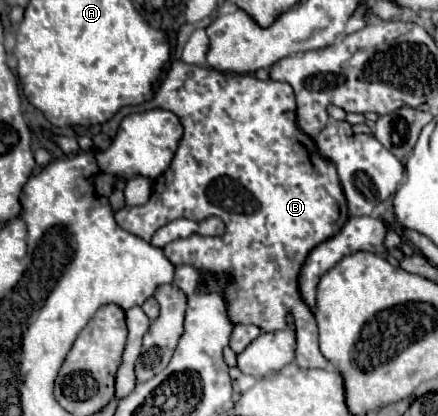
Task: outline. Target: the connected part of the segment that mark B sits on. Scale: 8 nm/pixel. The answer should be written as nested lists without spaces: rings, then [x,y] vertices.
[[[178,60],[172,64],[166,80],[150,102],[122,108],[114,118],[102,124],[102,132],[114,138],[116,128],[126,114],[152,108],[174,112],[182,122],[184,134],[178,142],[178,150],[168,172],[154,180],[150,200],[142,206],[116,212],[116,222],[124,230],[148,242],[162,224],[168,224],[176,218],[202,220],[204,214],[222,218],[226,224],[226,232],[222,236],[192,234],[190,238],[174,240],[172,244],[164,246],[168,260],[176,266],[190,264],[200,270],[200,274],[230,276],[232,282],[226,284],[222,294],[226,300],[226,314],[234,324],[254,324],[262,332],[272,332],[284,330],[286,318],[294,316],[296,342],[302,344],[302,352],[296,352],[294,362],[300,368],[326,368],[328,360],[318,348],[318,328],[314,328],[314,314],[300,298],[298,276],[308,252],[320,242],[338,234],[346,224],[348,204],[334,164],[324,160],[312,138],[308,138],[296,126],[296,100],[290,84],[258,80],[252,74],[222,74],[212,68],[190,66]]]

